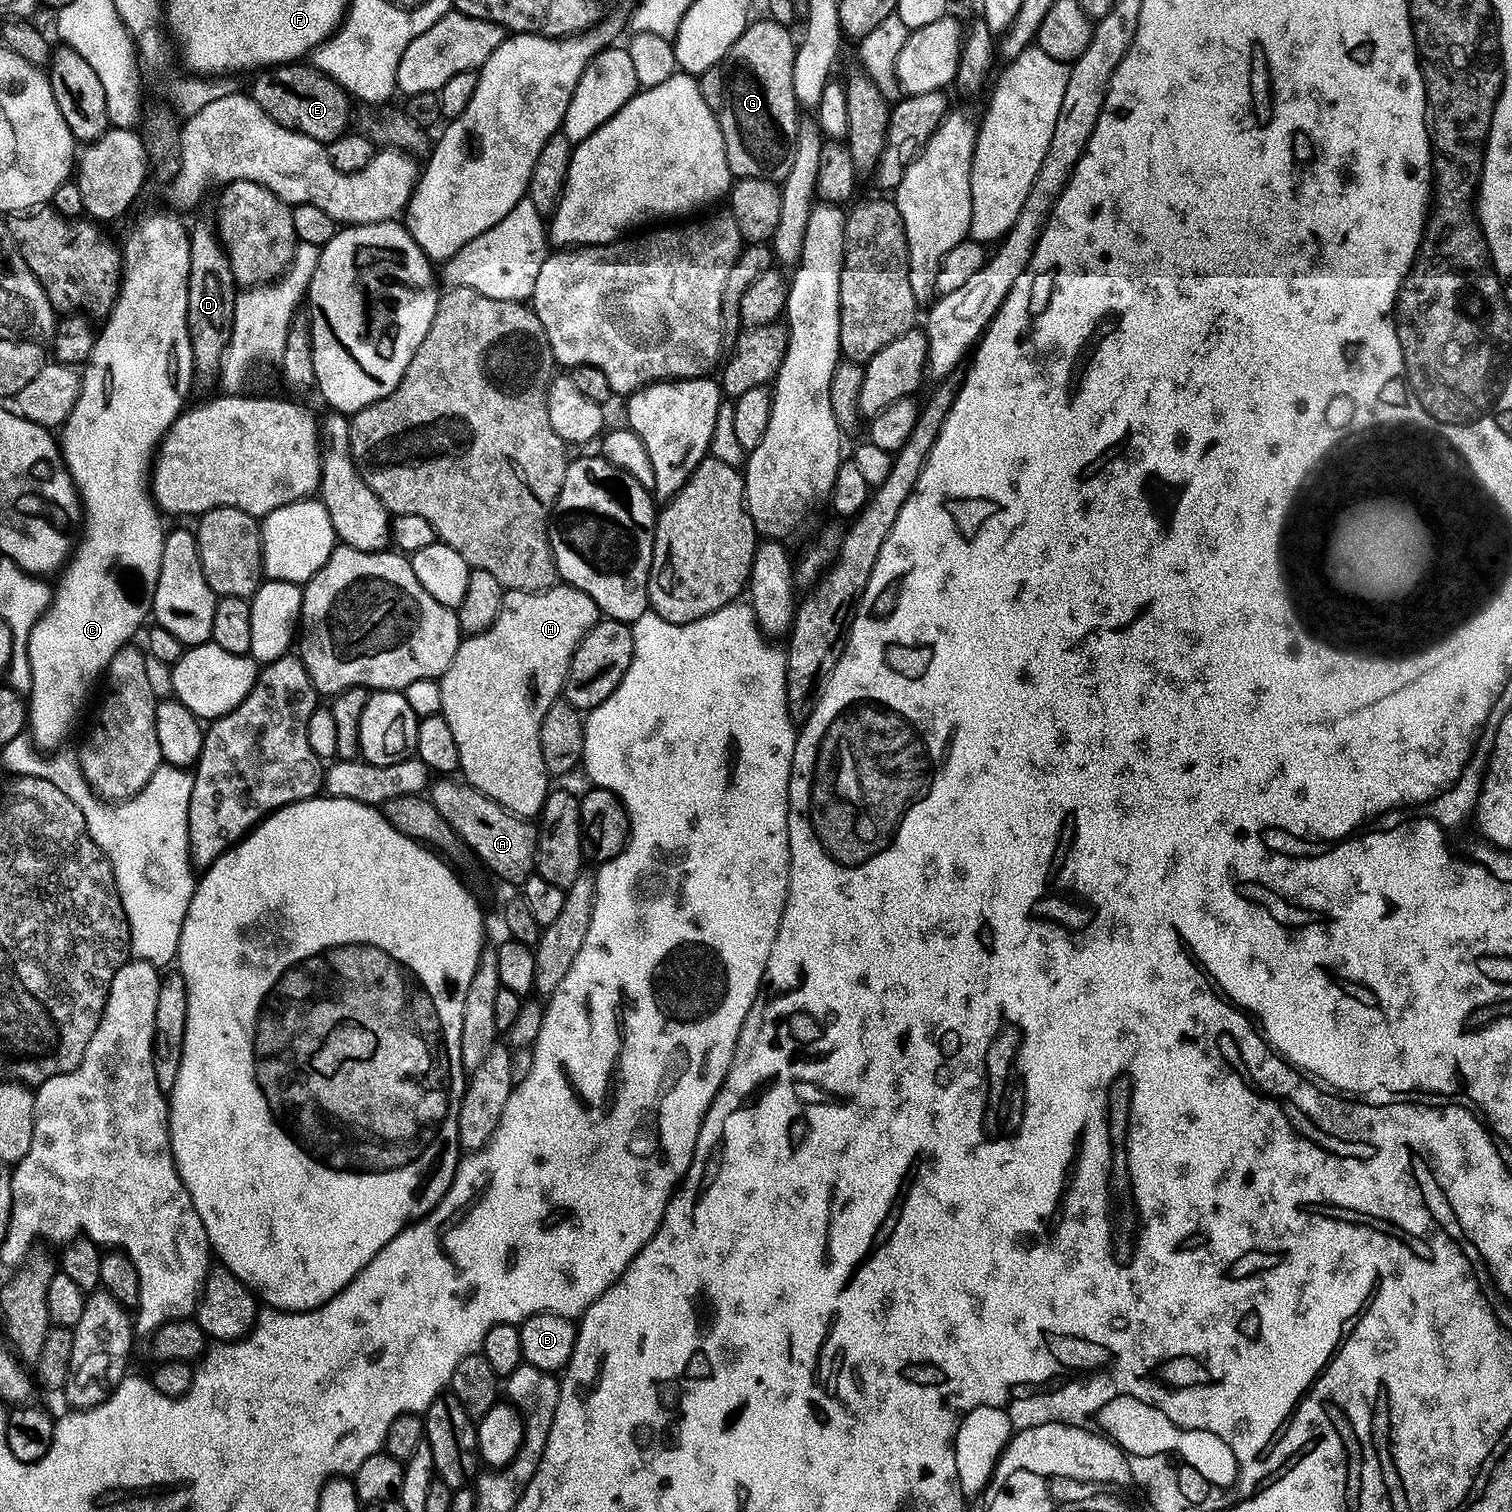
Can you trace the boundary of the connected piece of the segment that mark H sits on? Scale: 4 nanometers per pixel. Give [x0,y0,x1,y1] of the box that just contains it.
[439,582,601,818]

